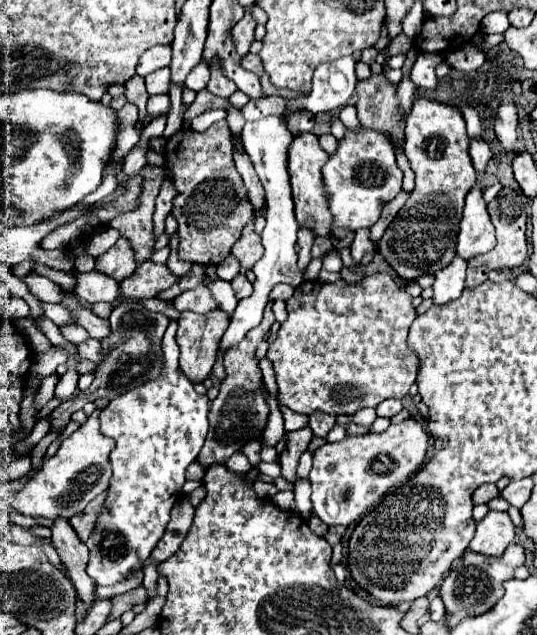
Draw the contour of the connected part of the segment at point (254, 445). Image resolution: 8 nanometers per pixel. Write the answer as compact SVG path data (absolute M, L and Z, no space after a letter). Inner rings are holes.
M254 437L252 441L248 441L242 449L240 449L252 465L256 465L256 461L260 461L260 437Z

